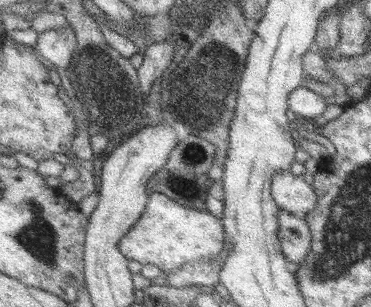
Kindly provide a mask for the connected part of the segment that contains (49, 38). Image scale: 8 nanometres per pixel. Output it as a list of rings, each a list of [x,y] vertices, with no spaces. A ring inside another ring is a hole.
[[[72,27],[53,28],[39,33],[35,49],[54,66],[66,70],[77,51],[77,36]]]

